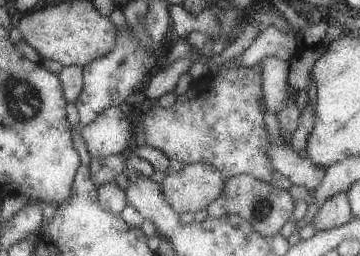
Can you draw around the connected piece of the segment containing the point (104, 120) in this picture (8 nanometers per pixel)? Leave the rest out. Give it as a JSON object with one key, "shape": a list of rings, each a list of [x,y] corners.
{"shape":[[[111,107],[104,110],[95,122],[87,126],[80,126],[80,131],[88,142],[88,147],[93,158],[123,155],[123,152],[128,152],[127,148],[131,146],[131,138],[136,136],[136,134],[131,132],[131,120],[129,120],[129,116],[120,107]]]}

